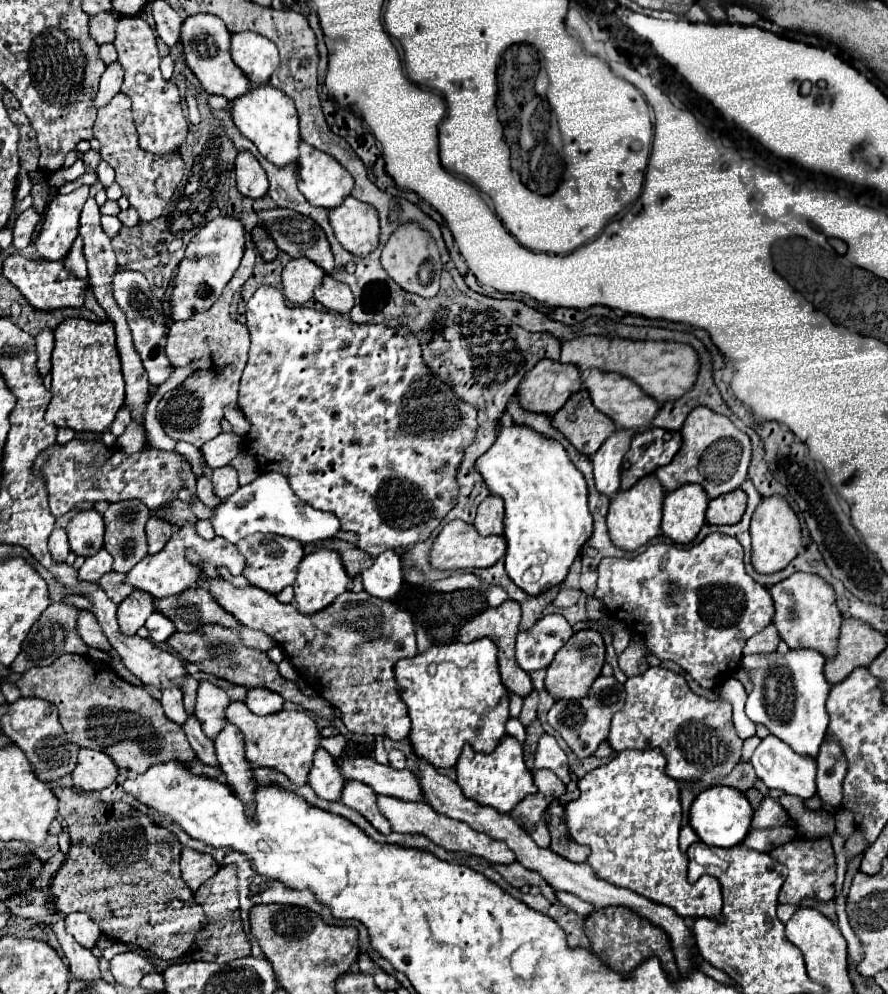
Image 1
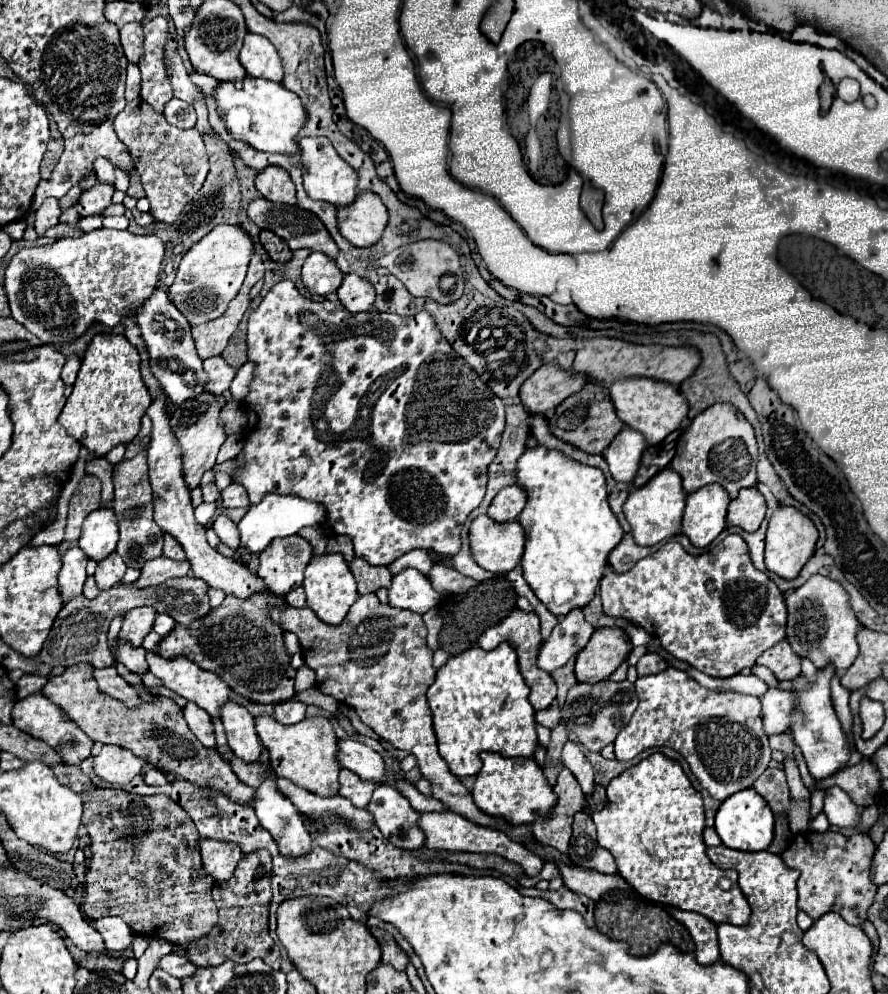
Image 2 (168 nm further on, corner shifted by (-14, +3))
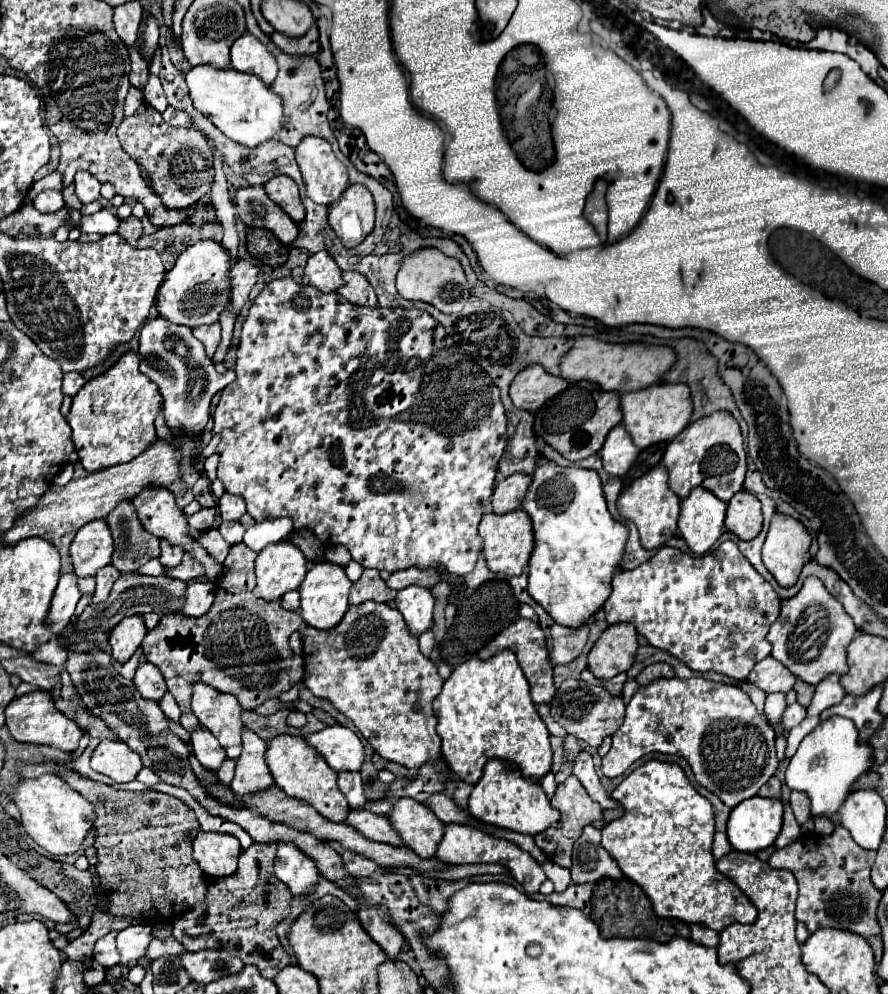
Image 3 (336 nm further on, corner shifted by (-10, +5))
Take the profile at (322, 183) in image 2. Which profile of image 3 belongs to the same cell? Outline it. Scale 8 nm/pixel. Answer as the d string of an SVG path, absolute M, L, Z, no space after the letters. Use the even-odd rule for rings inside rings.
M307 136L295 148L295 156L311 200L323 206L337 202L347 188L347 168L335 158L331 144L323 138Z

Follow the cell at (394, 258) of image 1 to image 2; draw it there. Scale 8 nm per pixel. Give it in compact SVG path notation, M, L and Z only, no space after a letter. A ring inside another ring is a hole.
M417 240L417 242L411 242L407 246L401 246L395 252L383 256L379 266L385 266L393 276L397 276L413 296L425 296L425 298L431 298L431 300L441 302L441 304L449 304L449 302L455 302L463 294L463 280L457 280L457 284L451 292L443 292L439 288L439 278L443 274L453 274L453 276L461 278L459 256L443 240Z

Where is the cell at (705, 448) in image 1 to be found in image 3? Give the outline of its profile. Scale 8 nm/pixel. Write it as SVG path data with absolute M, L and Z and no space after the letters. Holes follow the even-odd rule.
M715 412L691 422L675 440L669 442L663 464L669 470L669 488L683 500L697 486L713 492L717 498L729 502L733 494L743 490L747 472L747 456L739 424L729 412Z

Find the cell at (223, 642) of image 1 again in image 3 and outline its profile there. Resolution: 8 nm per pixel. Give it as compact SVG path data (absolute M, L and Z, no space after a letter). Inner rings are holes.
M233 544L223 564L223 576L215 584L215 600L209 612L201 618L183 614L161 616L159 626L149 630L143 640L145 660L163 672L169 692L179 704L181 712L191 710L191 682L203 682L223 694L233 694L243 710L253 710L265 700L277 698L281 692L287 692L303 678L303 658L293 654L293 650L289 648L289 636L303 626L303 620L297 612L283 610L281 602L267 602L253 594L255 556L257 554L251 552L245 544Z

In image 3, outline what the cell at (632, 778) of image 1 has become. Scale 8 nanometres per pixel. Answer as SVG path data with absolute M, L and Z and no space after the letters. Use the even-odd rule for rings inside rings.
M649 760L647 764L643 764L643 766L639 766L635 772L631 772L631 774L613 790L613 798L623 804L625 814L623 814L623 818L613 820L613 822L609 822L609 824L603 828L603 842L601 842L601 844L603 844L603 848L619 862L619 868L623 870L623 874L625 874L627 878L631 878L633 882L637 882L637 884L645 890L645 894L647 894L647 896L651 898L651 902L653 902L653 908L655 908L655 914L657 914L657 916L661 916L661 918L677 918L677 920L683 920L683 922L687 922L687 924L703 924L703 926L707 926L707 928L711 928L711 930L715 930L715 932L721 932L721 930L725 930L727 926L731 926L731 924L735 924L735 922L739 922L739 924L753 924L753 922L755 922L755 918L757 918L757 908L749 902L749 898L747 898L727 876L719 874L717 868L715 868L715 858L713 858L713 854L711 854L713 836L715 836L715 812L713 812L713 806L711 806L711 802L709 802L707 798L703 798L703 796L691 786L691 782L687 780L687 776L685 776L685 772L681 770L679 764Z

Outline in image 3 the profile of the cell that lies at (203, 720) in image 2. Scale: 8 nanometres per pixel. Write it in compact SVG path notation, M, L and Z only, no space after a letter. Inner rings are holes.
M207 728L195 730L191 734L191 744L197 760L207 768L209 772L217 772L225 760L225 750L219 746L219 742L213 738L213 734Z

